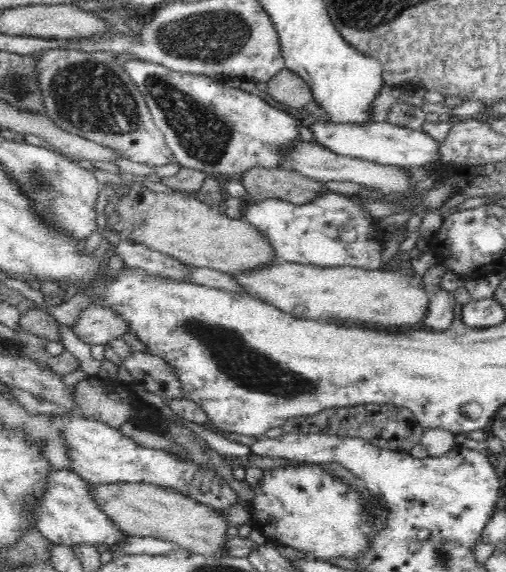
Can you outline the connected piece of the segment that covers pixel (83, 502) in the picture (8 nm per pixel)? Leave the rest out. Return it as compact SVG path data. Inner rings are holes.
M54 468L48 475L48 486L44 489L45 497L33 505L32 521L44 536L53 544L61 544L69 547L80 543L97 547L107 545L111 549L115 544L123 544L127 535L99 509L97 502L90 493L90 485L80 475L66 469Z

